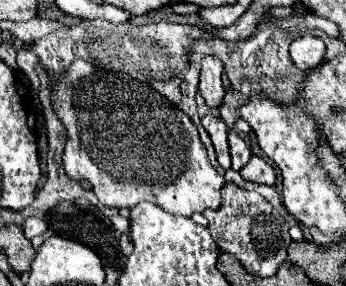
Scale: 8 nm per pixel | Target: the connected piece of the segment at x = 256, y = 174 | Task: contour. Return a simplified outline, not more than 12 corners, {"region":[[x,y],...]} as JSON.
{"region":[[259,156],[241,168],[249,182],[273,186],[277,180],[273,166]]}

